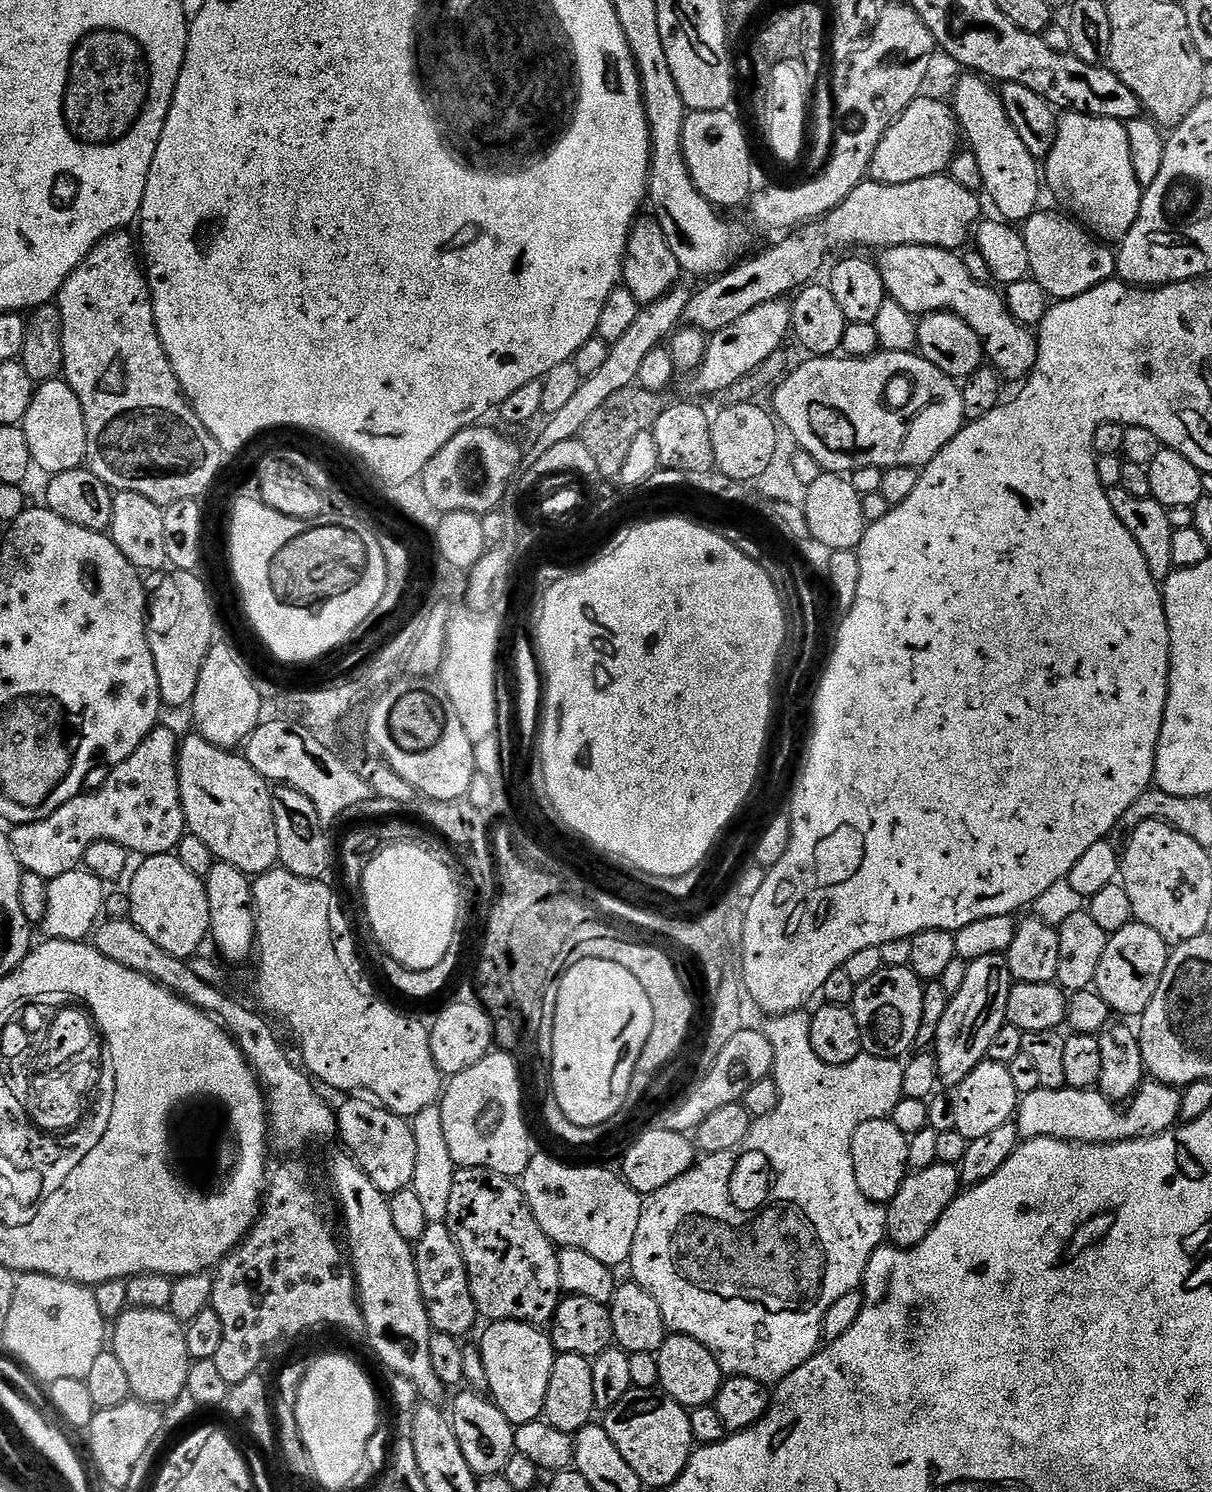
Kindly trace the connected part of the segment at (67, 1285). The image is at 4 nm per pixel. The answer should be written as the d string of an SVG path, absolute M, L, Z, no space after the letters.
M25 1272L16 1277L14 1303L10 1306L10 1318L6 1318L2 1340L5 1350L26 1371L50 1385L58 1382L58 1378L84 1380L90 1374L98 1354L106 1348L104 1327L105 1318L89 1285L41 1272Z

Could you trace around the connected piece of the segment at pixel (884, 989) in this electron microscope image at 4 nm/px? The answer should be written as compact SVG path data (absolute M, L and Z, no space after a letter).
M911 966L885 967L866 978L866 982L857 984L850 1007L862 1033L860 1047L867 1055L895 1060L907 1057L913 1051L912 1043L919 1038L920 1027L924 1024L924 988L925 981L914 974Z

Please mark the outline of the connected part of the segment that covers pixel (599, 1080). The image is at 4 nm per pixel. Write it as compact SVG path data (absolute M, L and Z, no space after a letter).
M590 958L577 964L569 964L560 980L558 1002L552 1013L553 1058L550 1090L557 1096L562 1114L577 1126L594 1127L614 1118L628 1104L630 1078L634 1078L634 1066L638 1066L638 1054L650 1038L650 1026L654 1026L654 1010L650 1010L650 998L638 983L638 978L618 962Z

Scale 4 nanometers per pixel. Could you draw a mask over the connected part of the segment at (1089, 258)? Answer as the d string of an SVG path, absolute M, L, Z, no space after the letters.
M1037 210L1029 220L1023 221L1022 231L1026 254L1030 254L1031 279L1042 286L1049 298L1053 301L1078 298L1078 294L1086 294L1086 290L1094 290L1094 286L1116 276L1118 256L1108 249L1111 247L1105 241L1093 236L1085 225L1063 211L1044 211Z

